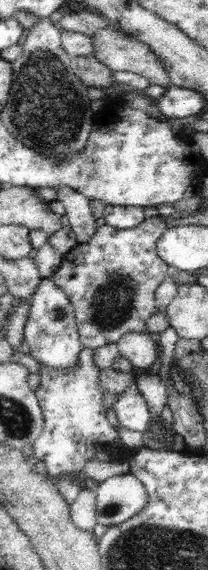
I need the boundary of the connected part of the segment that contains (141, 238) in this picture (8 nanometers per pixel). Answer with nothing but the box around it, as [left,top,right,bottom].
[53,216,173,352]

